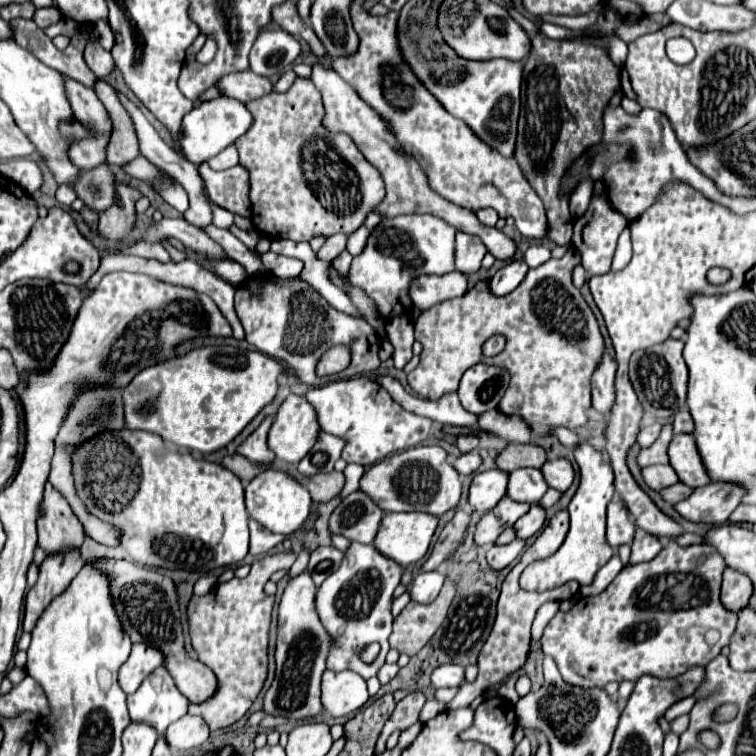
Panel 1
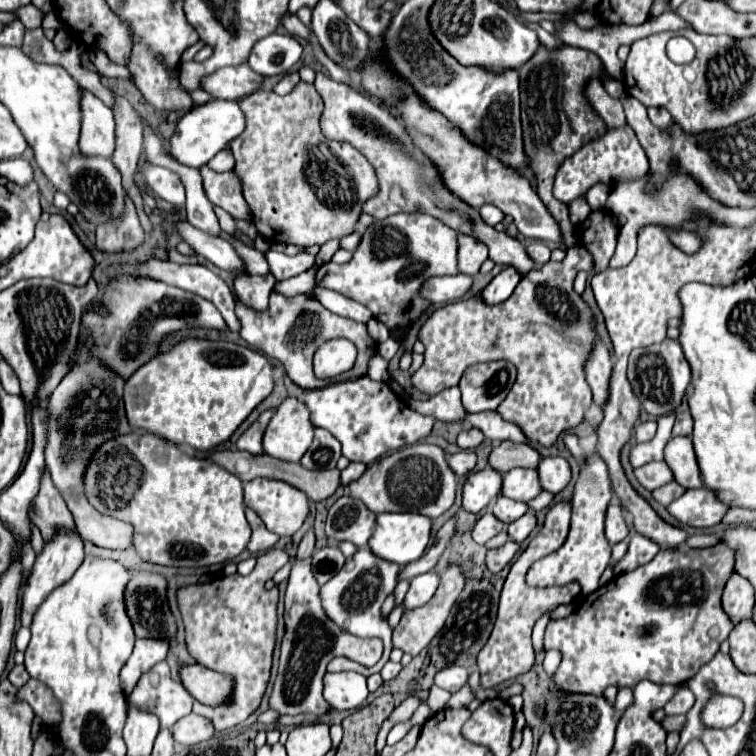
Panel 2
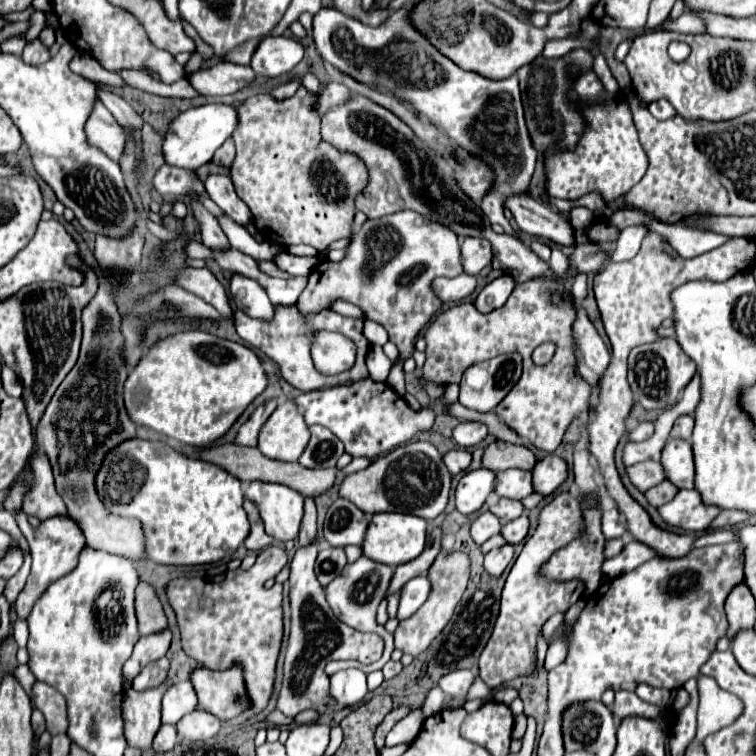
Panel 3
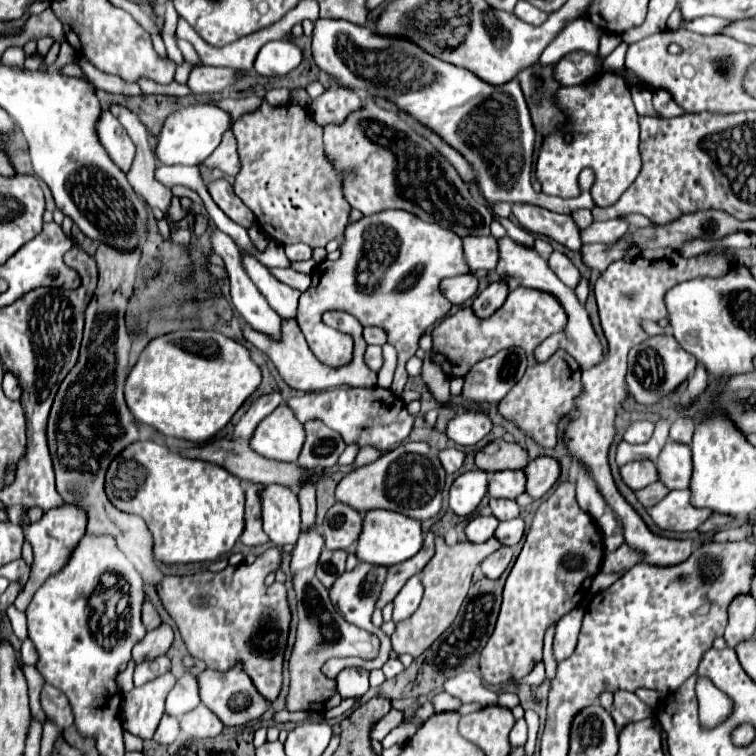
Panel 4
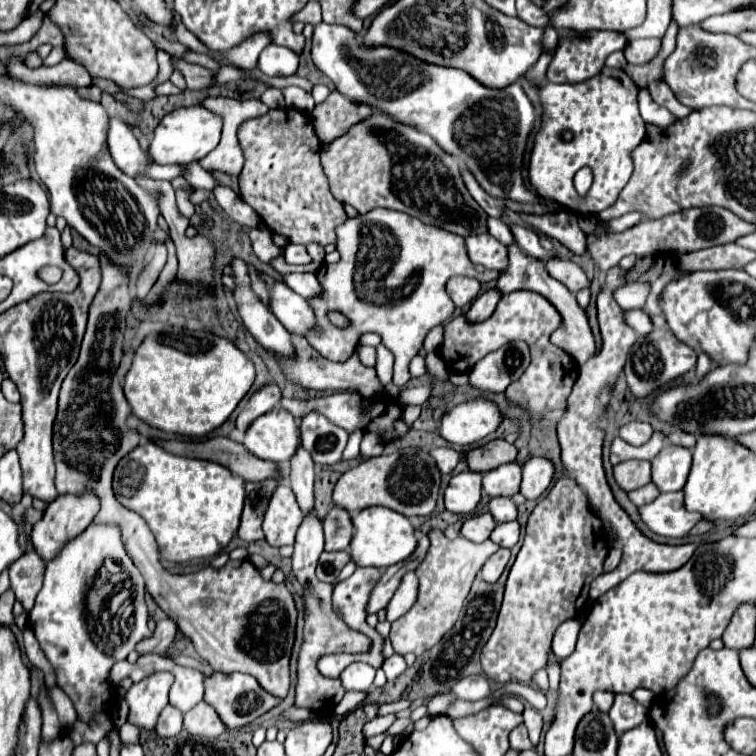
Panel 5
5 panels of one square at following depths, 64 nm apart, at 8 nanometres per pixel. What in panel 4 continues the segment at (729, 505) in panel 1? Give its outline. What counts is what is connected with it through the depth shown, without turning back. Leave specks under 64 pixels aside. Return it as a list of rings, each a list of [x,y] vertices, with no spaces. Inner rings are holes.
[[[672,490],[660,504],[652,506],[648,514],[664,530],[692,532],[698,530],[712,512],[708,508],[696,508],[690,490]]]

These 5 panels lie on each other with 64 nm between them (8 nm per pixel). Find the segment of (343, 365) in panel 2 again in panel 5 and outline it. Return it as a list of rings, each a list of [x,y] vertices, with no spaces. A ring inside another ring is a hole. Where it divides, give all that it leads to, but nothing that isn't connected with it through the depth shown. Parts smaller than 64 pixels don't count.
[[[376,208],[364,216],[348,218],[336,228],[336,236],[340,260],[336,264],[324,262],[318,268],[316,278],[322,292],[306,300],[316,316],[316,326],[308,332],[306,340],[322,358],[346,362],[360,334],[378,332],[382,344],[388,346],[396,358],[394,384],[398,388],[410,380],[408,362],[422,348],[428,330],[448,322],[454,314],[454,304],[444,288],[446,280],[452,276],[472,276],[480,282],[490,282],[500,276],[500,270],[476,272],[468,260],[464,238],[428,226],[404,212]],[[328,310],[338,310],[348,316],[350,326],[340,330],[330,324],[326,318]]]

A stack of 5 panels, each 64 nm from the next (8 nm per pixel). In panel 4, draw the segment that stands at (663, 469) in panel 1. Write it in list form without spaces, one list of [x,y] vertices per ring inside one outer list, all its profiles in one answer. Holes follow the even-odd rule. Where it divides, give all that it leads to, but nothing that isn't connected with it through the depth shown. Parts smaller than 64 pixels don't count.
[[[636,460],[632,464],[626,464],[620,468],[620,474],[632,490],[642,490],[648,484],[654,484],[658,480],[656,464],[650,460]]]

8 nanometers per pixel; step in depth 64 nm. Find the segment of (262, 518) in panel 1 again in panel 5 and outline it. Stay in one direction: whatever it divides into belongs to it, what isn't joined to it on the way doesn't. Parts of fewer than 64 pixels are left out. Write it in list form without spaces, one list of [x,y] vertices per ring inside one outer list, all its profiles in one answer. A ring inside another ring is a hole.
[[[278,484],[264,514],[262,530],[266,534],[266,542],[276,548],[294,544],[296,530],[302,524],[302,518],[304,516],[298,508],[292,488],[288,484]]]

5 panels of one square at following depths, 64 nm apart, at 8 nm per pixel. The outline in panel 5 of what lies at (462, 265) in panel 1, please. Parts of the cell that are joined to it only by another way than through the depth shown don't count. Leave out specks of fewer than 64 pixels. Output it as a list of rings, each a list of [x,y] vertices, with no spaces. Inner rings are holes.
[[[490,234],[468,236],[466,250],[468,250],[468,258],[472,260],[472,264],[484,266],[488,270],[504,270],[506,246],[500,244],[494,236]]]

